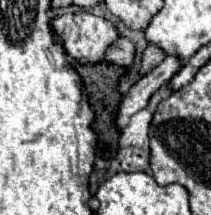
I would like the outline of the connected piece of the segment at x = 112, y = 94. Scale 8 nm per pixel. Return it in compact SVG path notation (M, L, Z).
M75 62L73 68L77 70L77 74L83 80L83 86L89 94L89 106L95 114L93 130L97 134L97 154L105 160L111 160L117 154L117 148L119 148L117 146L119 130L117 130L115 118L117 118L117 108L119 108L119 102L121 102L121 94L117 90L117 84L119 84L119 78L125 74L125 68L109 66L107 62L97 62L97 64L79 64L79 62Z

